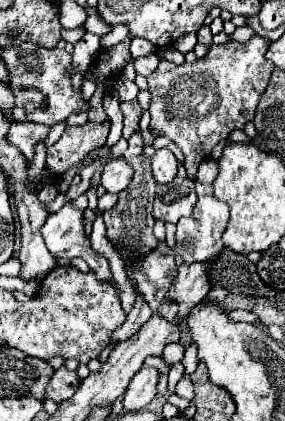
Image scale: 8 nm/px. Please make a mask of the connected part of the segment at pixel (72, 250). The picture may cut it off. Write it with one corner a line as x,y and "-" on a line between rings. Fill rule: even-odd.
67,202
59,212
47,218
41,234
55,260
83,258
101,282
111,282
111,268
107,258
97,254
85,236
83,210
77,210
71,202

